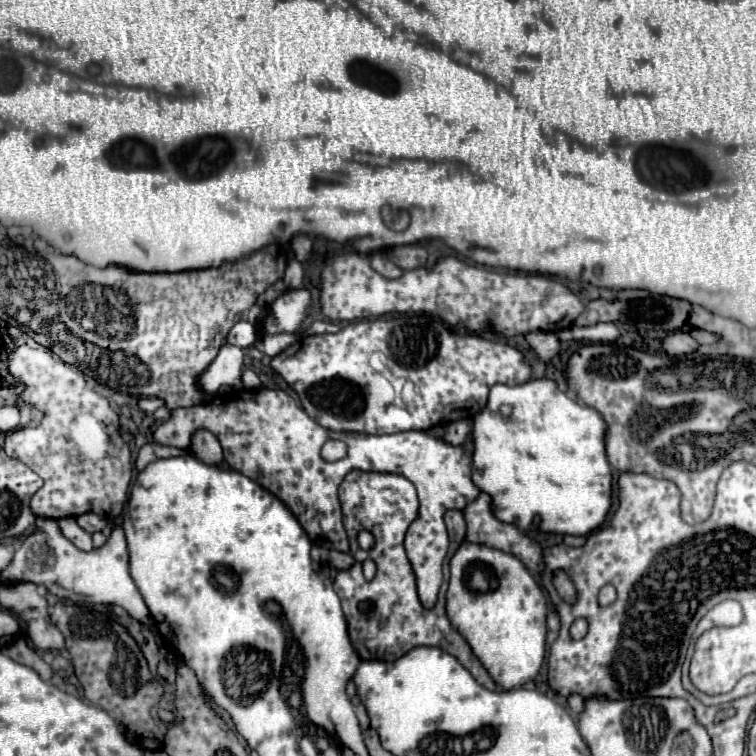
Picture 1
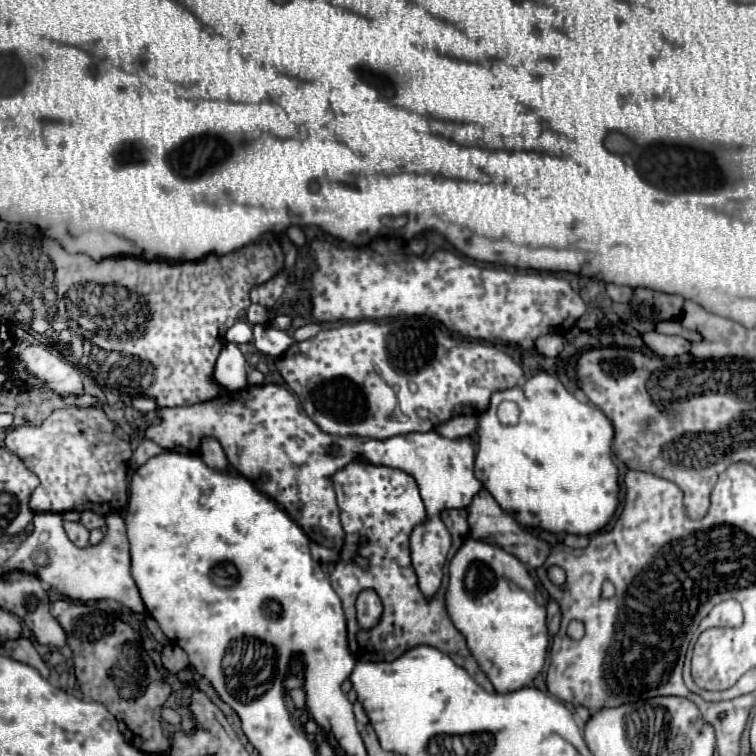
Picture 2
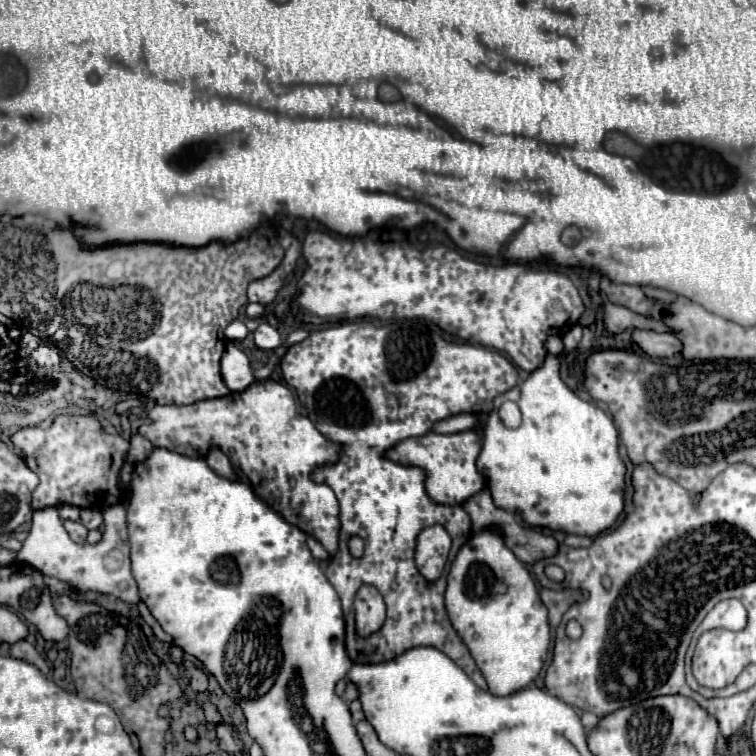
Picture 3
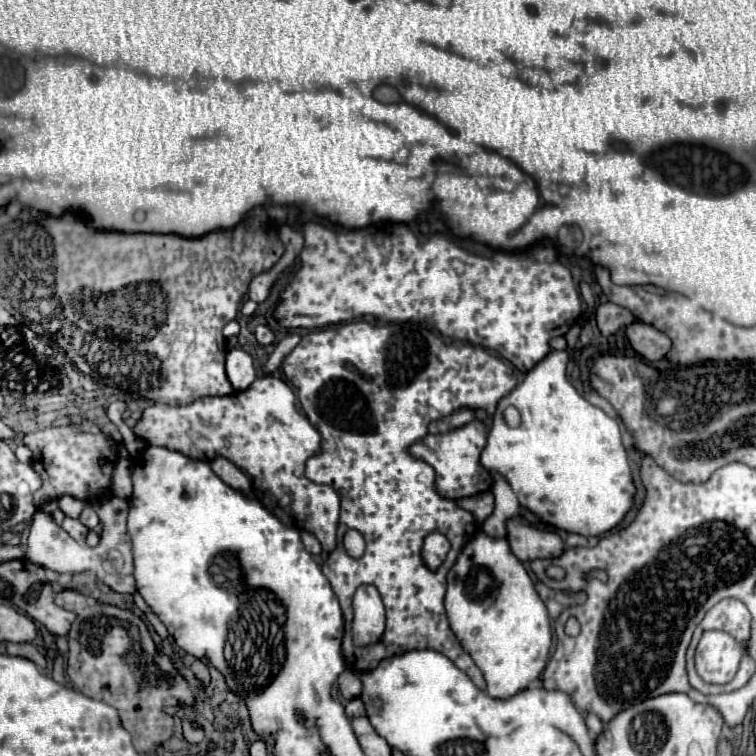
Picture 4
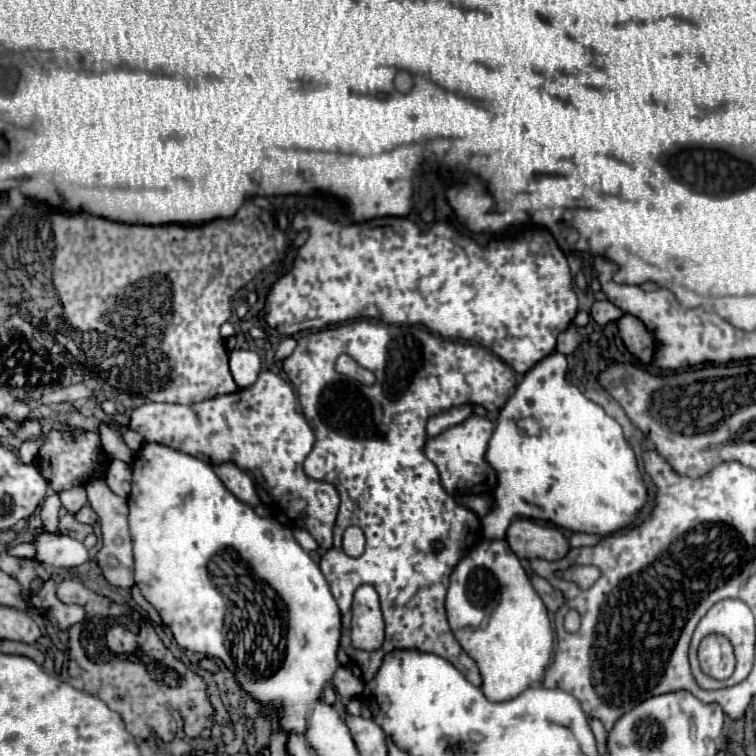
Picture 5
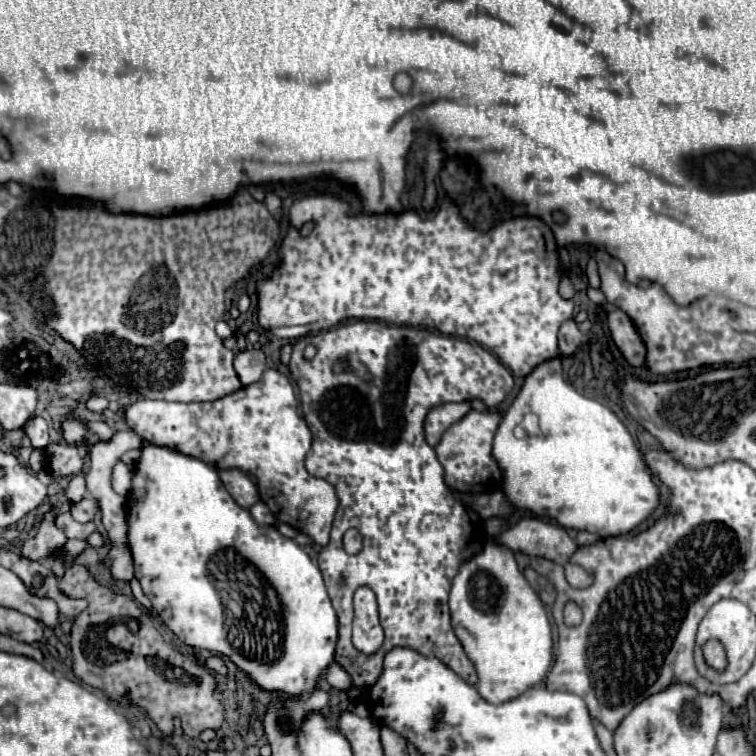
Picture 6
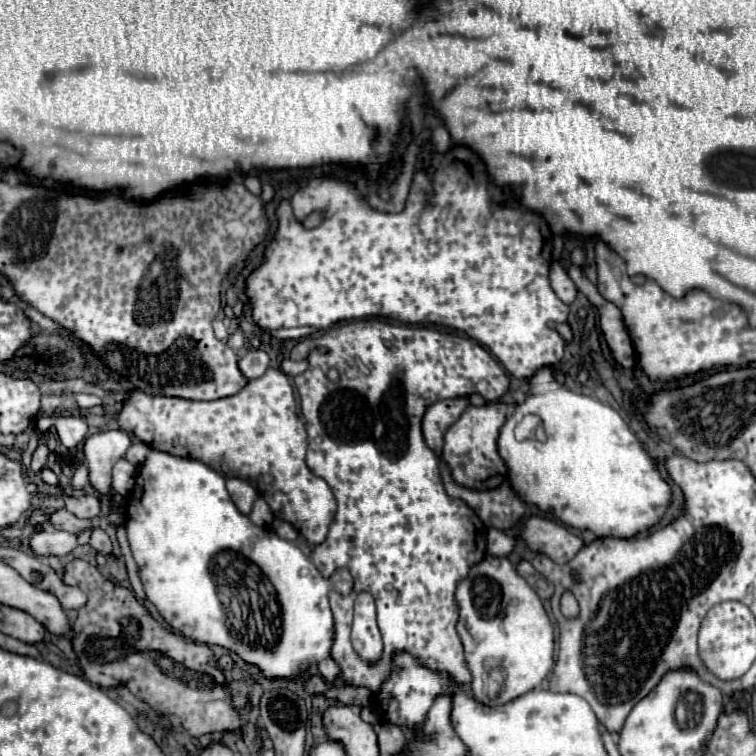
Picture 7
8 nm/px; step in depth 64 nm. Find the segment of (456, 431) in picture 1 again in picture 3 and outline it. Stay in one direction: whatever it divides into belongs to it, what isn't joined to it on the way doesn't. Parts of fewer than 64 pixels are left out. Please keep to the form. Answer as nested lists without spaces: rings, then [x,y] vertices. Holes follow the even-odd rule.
[[[456,414],[456,416],[450,416],[450,418],[438,420],[432,426],[432,432],[456,434],[456,432],[464,432],[464,430],[474,428],[474,424],[476,424],[476,416],[474,414]]]

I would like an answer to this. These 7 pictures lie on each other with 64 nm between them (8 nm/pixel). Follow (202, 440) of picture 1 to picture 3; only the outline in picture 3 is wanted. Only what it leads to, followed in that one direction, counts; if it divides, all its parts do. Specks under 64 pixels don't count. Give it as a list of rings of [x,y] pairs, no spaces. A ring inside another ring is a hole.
[[[212,448],[212,450],[210,450],[206,462],[208,462],[208,466],[210,466],[218,476],[224,476],[224,478],[228,478],[228,480],[238,480],[238,474],[234,472],[230,460],[228,460],[218,448]]]

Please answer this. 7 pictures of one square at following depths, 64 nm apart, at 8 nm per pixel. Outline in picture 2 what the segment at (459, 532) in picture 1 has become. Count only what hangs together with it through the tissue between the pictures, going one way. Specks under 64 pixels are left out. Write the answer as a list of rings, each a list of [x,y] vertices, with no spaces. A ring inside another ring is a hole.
[[[444,510],[444,512],[440,512],[440,518],[452,534],[452,544],[458,544],[458,548],[460,548],[462,542],[468,538],[466,510]]]

